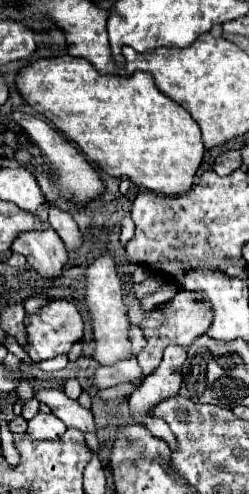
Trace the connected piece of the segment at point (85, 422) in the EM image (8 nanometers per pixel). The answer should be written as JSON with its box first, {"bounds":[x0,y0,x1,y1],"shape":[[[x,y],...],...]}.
{"bounds":[34,388,94,432],"shape":[[[46,388],[34,392],[34,398],[46,406],[50,406],[52,414],[60,418],[68,428],[78,428],[82,432],[94,432],[94,418],[92,412],[82,408],[76,400],[68,398],[60,388]]]}

